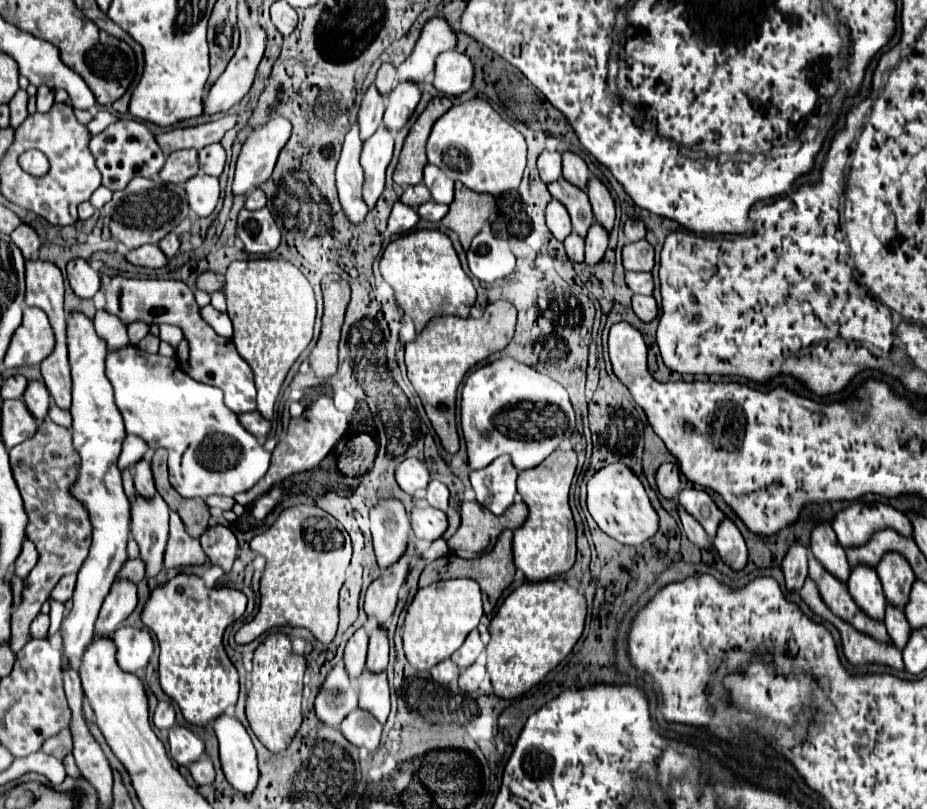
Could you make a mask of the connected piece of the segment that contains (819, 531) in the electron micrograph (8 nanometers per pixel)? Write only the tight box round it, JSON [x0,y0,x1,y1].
[810,520,850,582]

